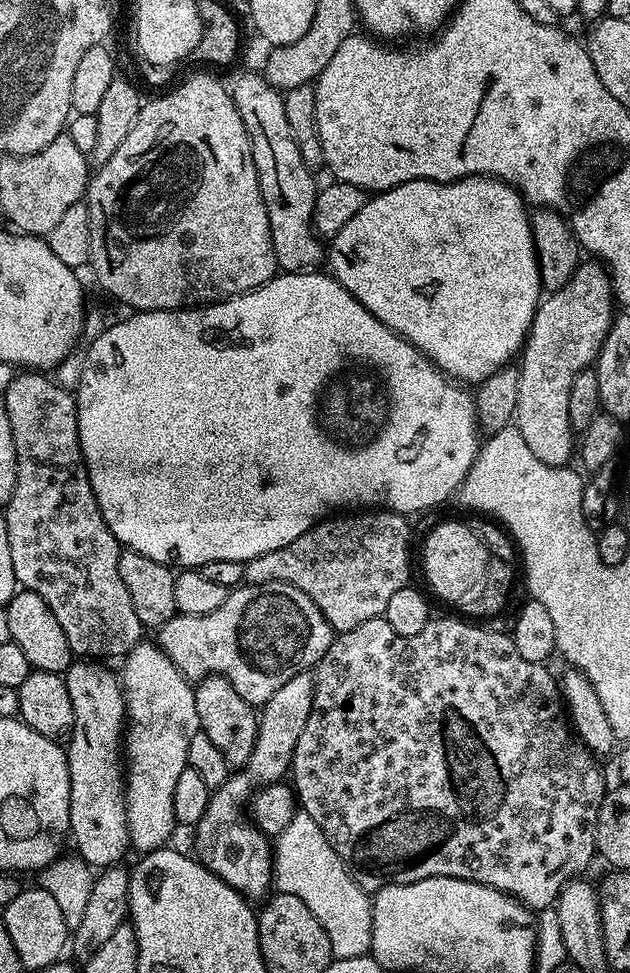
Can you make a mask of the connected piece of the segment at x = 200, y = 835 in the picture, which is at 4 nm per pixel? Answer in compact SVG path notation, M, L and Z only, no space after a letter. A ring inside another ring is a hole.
M299 672L286 686L274 690L274 694L258 712L260 725L254 742L254 750L243 768L233 771L222 787L213 791L206 806L206 814L194 825L196 849L194 855L205 864L222 882L249 901L263 901L273 887L273 845L251 819L246 818L246 809L254 793L266 784L285 779L292 766L294 746L298 746L298 734L306 726L310 706L314 702L314 682L308 672ZM245 816L245 820L244 820Z

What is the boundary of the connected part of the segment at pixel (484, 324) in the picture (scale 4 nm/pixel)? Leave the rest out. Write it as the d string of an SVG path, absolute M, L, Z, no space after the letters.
M464 176L460 180L449 180L447 182L443 180L411 180L405 184L400 184L396 188L392 188L388 192L375 193L371 198L365 199L362 210L358 210L358 214L354 214L354 218L350 218L350 222L346 222L346 226L342 226L342 230L338 230L338 234L331 237L330 243L326 248L326 264L332 267L329 269L331 275L336 277L336 281L338 281L347 292L354 294L354 298L358 298L358 302L362 302L362 306L366 306L366 310L370 314L374 314L374 318L378 318L378 322L382 322L390 331L398 333L400 337L412 344L417 350L423 352L445 376L451 376L453 380L463 382L468 386L479 386L484 380L490 378L492 374L504 365L511 365L513 363L514 357L523 349L524 341L528 339L528 331L532 325L536 307L539 306L542 299L540 271L538 270L538 262L536 261L536 239L532 237L530 212L526 207L526 201L523 195L517 192L511 184L506 184L503 180L497 180L495 176Z

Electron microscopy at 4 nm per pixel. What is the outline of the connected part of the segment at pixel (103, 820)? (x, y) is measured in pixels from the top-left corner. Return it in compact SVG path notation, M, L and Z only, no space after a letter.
M76 660L64 673L74 707L74 726L65 756L70 774L70 828L77 855L92 868L113 867L129 851L129 824L126 818L123 733L127 712L119 677L96 660Z

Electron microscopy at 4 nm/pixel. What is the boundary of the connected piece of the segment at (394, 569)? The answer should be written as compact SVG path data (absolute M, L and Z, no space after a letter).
M364 510L356 514L340 514L335 518L325 518L314 525L306 534L294 538L290 546L282 546L282 550L270 550L270 554L262 554L258 558L244 564L244 580L249 584L265 584L266 582L286 582L290 586L298 586L332 627L333 633L354 630L354 626L362 626L362 622L370 622L370 618L383 616L390 598L403 588L409 587L408 580L408 520L407 515L387 510Z

